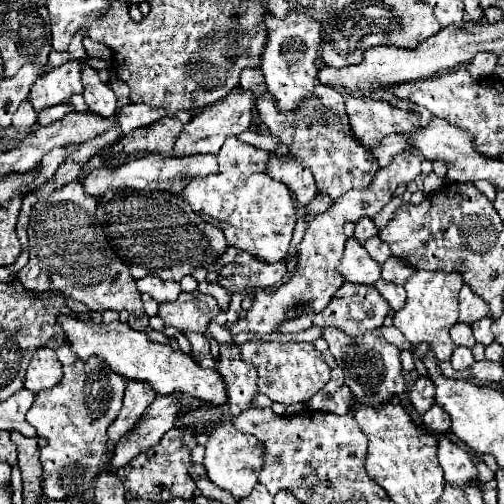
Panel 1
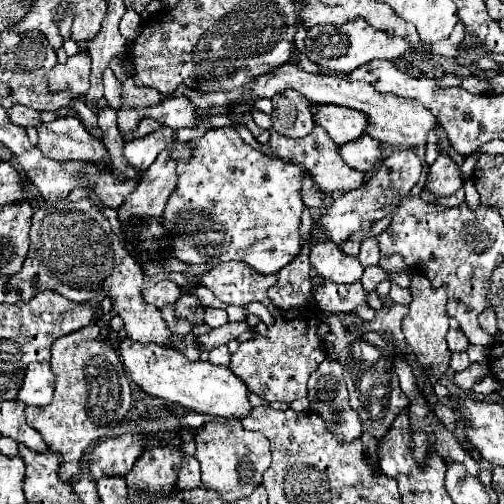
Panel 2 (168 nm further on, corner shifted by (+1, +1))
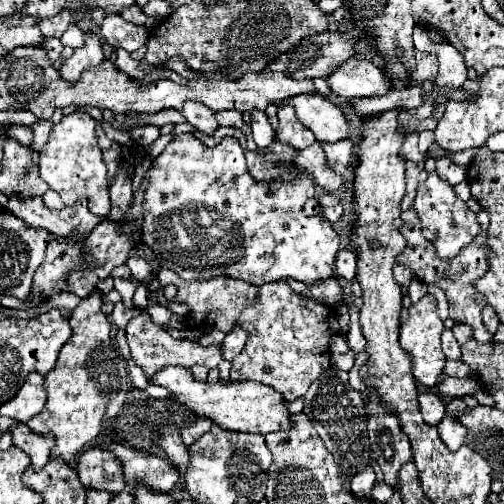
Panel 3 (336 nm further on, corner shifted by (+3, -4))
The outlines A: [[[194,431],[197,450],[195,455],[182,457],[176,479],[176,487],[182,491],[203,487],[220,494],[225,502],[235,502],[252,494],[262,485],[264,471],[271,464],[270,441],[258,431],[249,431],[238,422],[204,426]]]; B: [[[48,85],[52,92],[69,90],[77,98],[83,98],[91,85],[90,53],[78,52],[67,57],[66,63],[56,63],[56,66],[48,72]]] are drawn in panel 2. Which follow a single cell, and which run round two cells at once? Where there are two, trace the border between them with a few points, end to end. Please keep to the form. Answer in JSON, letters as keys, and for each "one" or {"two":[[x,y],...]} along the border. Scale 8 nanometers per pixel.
{"A":{"two":[[195,455],[200,471],[203,486]]},"B":"one"}

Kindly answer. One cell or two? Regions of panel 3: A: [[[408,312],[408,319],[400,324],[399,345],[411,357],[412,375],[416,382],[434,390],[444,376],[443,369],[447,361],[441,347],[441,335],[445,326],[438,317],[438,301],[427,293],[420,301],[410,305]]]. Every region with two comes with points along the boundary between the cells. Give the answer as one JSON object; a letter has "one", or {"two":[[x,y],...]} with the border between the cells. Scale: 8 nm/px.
{"A":"one"}

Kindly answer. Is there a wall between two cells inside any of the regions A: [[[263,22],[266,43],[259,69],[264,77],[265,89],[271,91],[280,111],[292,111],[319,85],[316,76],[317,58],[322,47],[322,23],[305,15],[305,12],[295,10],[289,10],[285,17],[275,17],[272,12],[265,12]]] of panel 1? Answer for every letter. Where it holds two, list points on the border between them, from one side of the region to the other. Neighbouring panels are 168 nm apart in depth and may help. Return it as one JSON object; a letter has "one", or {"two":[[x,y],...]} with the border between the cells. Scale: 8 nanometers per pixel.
{"A":"one"}

